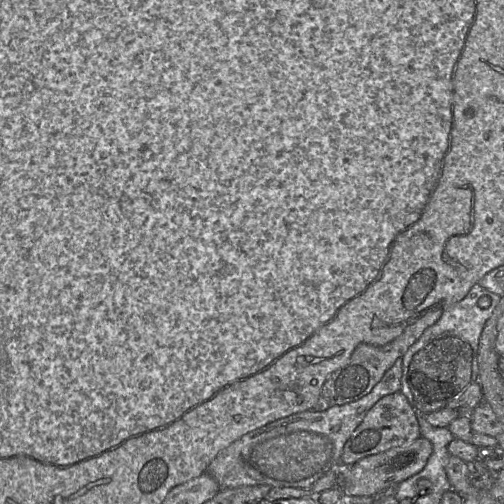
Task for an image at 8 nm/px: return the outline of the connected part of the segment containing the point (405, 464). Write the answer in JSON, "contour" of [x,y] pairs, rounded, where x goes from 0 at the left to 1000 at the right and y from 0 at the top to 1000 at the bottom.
{"contour":[[[835,865],[815,879],[728,905],[700,923],[675,919],[671,966],[696,984],[744,984],[831,938],[843,927],[857,895],[857,879]]]}

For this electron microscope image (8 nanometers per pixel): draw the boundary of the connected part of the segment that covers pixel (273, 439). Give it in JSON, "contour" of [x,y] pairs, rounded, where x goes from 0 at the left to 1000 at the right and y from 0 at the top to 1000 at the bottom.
{"contour":[[[788,710],[742,770],[706,796],[643,815],[579,821],[486,861],[435,899],[409,938],[431,954],[438,970],[504,962],[617,970],[659,925],[675,919],[683,881],[730,815],[758,788],[796,774],[798,724],[798,710]]]}

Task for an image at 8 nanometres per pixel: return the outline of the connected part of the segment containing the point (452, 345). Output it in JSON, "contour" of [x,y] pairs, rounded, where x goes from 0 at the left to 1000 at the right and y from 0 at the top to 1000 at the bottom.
{"contour":[[[905,667],[869,669],[825,698],[810,740],[810,762],[825,810],[841,821],[887,810],[887,800],[937,758],[937,712],[933,683]]]}

